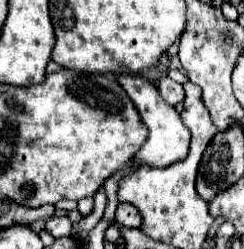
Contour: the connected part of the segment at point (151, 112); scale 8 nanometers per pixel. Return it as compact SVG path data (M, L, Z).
M114 74L114 78L118 80L118 84L126 90L126 94L130 96L130 100L134 102L136 110L140 112L140 118L142 122L146 124L148 128L148 140L142 144L142 148L138 150L134 162L138 164L146 164L146 166L156 166L156 168L162 168L162 166L168 166L168 164L174 164L182 158L186 158L186 152L188 152L188 144L190 144L190 132L188 128L182 124L182 118L180 114L174 110L174 106L170 106L168 102L164 102L160 98L160 92L158 88L144 80L140 74Z

